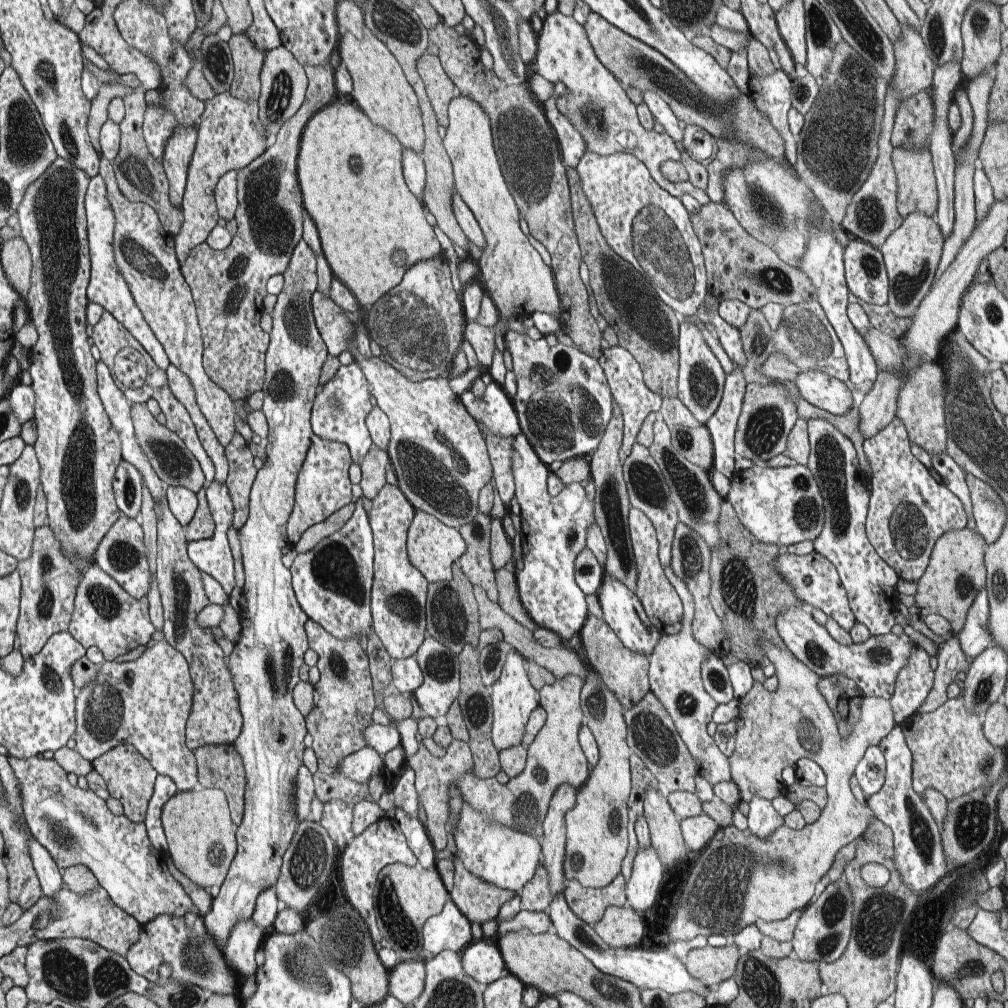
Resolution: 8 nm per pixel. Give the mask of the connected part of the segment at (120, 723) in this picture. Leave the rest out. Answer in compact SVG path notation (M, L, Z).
M162 639L149 645L144 654L133 661L118 663L106 661L100 666L97 677L80 689L76 716L79 730L76 731L76 751L85 761L92 762L118 746L120 743L133 744L161 775L174 781L178 791L191 791L199 787L198 764L195 752L185 743L185 727L193 708L196 688L191 676L190 663L179 649Z

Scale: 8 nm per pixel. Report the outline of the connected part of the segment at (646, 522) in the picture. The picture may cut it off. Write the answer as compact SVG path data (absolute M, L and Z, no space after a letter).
M632 506L629 512L628 532L633 546L637 572L637 589L634 593L640 599L650 622L663 636L678 634L683 625L683 604L678 598L678 592L672 588L672 584L668 582L668 578L662 572L658 554L659 542L652 522L641 510Z

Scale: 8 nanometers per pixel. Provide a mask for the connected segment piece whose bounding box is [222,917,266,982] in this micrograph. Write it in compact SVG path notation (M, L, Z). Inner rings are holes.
M252 917L239 920L232 927L231 935L222 951L229 967L241 976L242 982L257 971L259 966L254 961L254 954L262 948L265 937L265 932Z

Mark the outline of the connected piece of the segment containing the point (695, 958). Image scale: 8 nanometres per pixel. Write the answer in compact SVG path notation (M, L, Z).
M730 939L723 947L707 944L703 948L691 950L685 958L685 966L693 977L713 989L735 975L739 958L738 947Z

